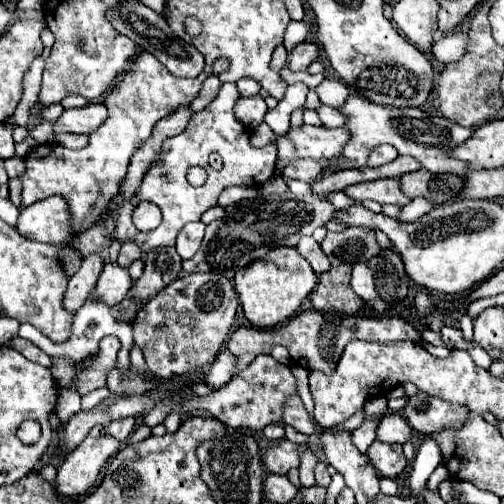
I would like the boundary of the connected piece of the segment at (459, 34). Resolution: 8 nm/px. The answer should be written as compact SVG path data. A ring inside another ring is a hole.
M456 28L456 32L444 36L442 40L434 42L432 46L432 54L436 56L438 62L456 62L462 58L464 54L464 48L466 48L466 42L468 42L468 30L464 28Z

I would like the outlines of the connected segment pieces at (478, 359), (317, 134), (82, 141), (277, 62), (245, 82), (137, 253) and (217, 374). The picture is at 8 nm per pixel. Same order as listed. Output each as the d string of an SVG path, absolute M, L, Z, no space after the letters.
M474 346L472 350L470 350L470 356L472 356L472 360L478 364L478 366L482 366L482 368L490 368L490 364L492 364L492 358L484 352L484 348L480 348L480 346Z
M298 126L290 128L284 136L276 140L278 158L294 160L294 158L314 158L314 160L330 160L342 154L344 144L348 142L346 128L316 128L316 126Z
M56 134L54 142L66 146L66 148L78 150L78 148L84 148L88 144L88 136L86 134Z
M282 44L276 46L276 50L274 50L274 54L272 54L272 62L270 62L270 66L276 68L276 70L282 70L282 68L286 66L286 56L288 56L286 48L284 48Z
M242 78L242 80L236 82L236 86L238 86L242 96L252 96L252 94L260 92L260 84L256 80L252 80L252 78Z
M130 242L122 244L120 256L118 256L120 266L130 266L134 260L140 260L140 258L142 258L142 250L138 248L138 244L130 244Z
M222 348L222 352L218 352L218 356L214 360L214 366L210 368L210 374L206 378L206 384L212 386L212 388L220 388L234 374L236 374L236 356L228 348Z

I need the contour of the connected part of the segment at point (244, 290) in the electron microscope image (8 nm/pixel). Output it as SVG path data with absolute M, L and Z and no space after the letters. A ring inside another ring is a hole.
M274 248L266 258L254 260L254 264L240 268L234 276L234 288L240 296L244 316L256 328L272 328L278 322L290 318L302 300L312 292L316 282L318 276L296 248Z

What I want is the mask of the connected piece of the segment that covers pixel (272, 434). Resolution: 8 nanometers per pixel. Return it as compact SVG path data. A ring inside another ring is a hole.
M270 424L262 430L262 434L264 434L264 438L268 438L272 442L278 442L278 440L284 438L284 428L280 424Z

